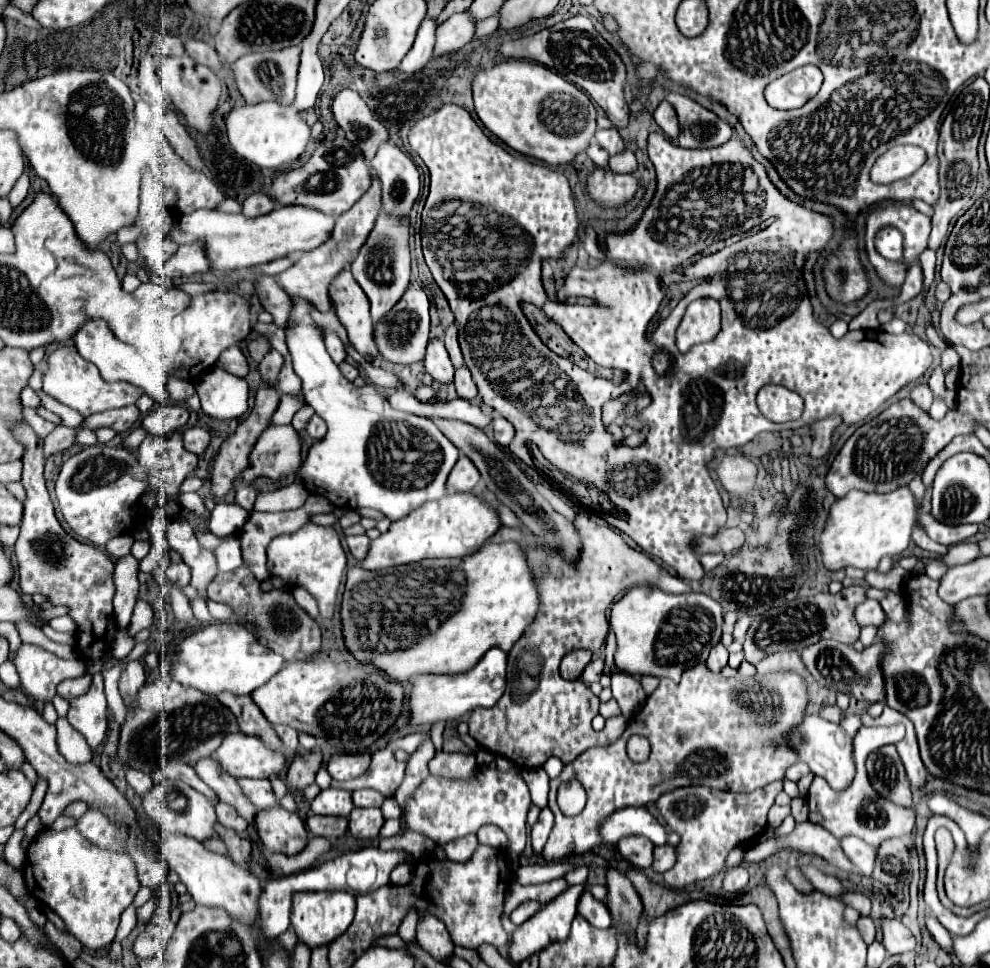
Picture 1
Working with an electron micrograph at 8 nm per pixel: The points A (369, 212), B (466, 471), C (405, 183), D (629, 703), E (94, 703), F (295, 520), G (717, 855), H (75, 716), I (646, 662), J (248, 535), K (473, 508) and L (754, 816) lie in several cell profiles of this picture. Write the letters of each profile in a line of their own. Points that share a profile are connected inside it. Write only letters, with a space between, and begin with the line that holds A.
A
B
C
D
E H
F J
G L
I
K

